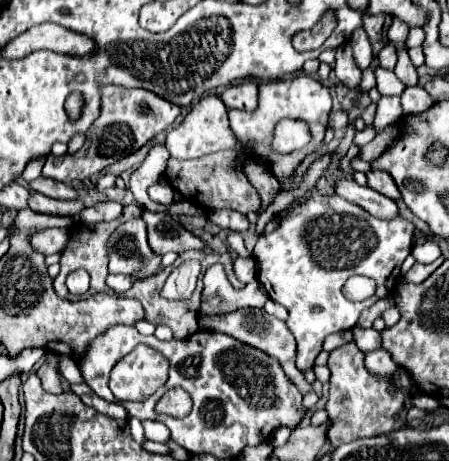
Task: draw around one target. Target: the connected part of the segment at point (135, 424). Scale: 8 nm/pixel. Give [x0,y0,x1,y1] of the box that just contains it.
[128,418,146,444]

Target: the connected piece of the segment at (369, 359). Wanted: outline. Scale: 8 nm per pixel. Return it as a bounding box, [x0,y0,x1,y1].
[366,348,398,376]

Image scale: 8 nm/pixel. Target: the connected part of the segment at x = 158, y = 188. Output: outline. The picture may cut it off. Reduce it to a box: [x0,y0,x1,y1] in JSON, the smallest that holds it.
[150,182,174,204]

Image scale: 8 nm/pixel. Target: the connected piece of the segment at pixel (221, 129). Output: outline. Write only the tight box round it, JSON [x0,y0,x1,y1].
[166,96,242,160]

